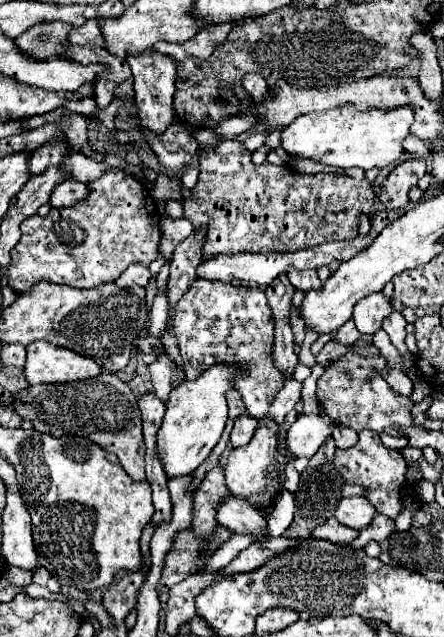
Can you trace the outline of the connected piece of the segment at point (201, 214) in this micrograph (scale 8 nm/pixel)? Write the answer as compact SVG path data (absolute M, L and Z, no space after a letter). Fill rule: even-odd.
M223 139L221 143L217 143L215 147L203 147L199 151L199 179L197 185L191 189L191 197L183 199L183 217L189 219L193 223L195 229L199 229L201 225L205 225L207 235L205 235L205 245L203 245L203 259L207 257L215 257L215 255L229 255L229 253L243 253L243 251L251 251L251 253L289 253L289 251L299 251L299 249L309 249L309 247L317 247L325 241L345 241L345 239L353 239L357 235L357 227L359 227L359 213L367 213L373 215L375 211L375 187L365 181L365 179L351 179L347 175L335 175L335 173L317 173L317 175L301 175L301 173L293 173L287 167L277 167L277 165L253 165L251 161L251 153L245 149L243 143L233 141L233 139Z

